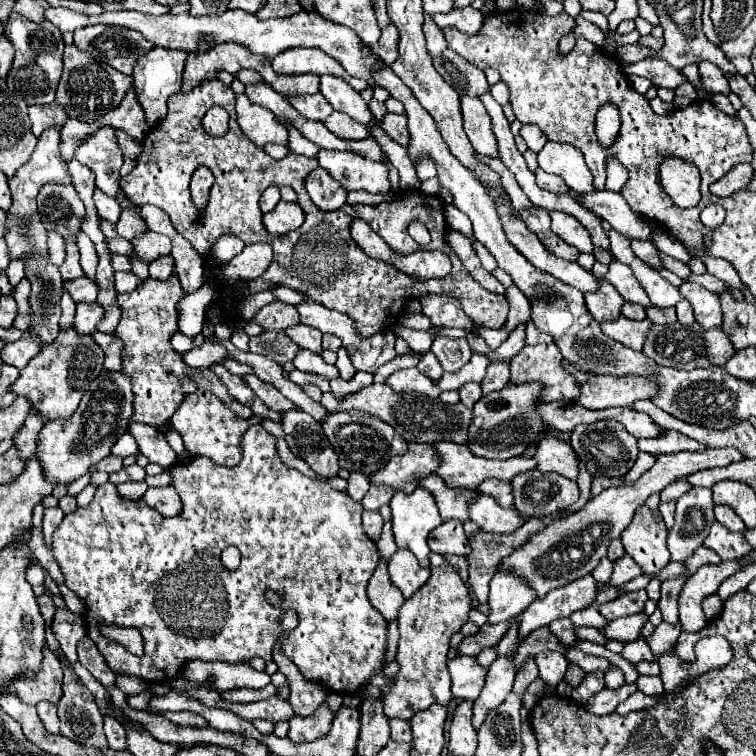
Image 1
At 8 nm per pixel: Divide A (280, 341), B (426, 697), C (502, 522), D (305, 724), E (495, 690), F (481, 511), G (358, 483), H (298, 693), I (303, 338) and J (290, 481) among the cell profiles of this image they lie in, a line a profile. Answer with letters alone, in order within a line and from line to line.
A
B
C F
D
E
G
H
I
J

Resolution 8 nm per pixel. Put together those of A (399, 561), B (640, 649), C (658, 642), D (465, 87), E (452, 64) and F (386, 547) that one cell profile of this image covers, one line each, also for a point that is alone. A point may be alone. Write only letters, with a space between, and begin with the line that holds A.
A
B
C
D E
F

